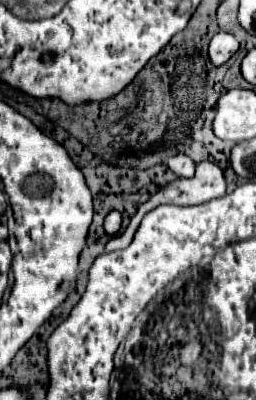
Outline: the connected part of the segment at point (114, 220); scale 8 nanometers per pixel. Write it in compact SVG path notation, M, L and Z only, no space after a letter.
M112 210L106 220L104 220L104 230L108 234L116 234L120 230L120 224L122 224L122 214L118 210Z

